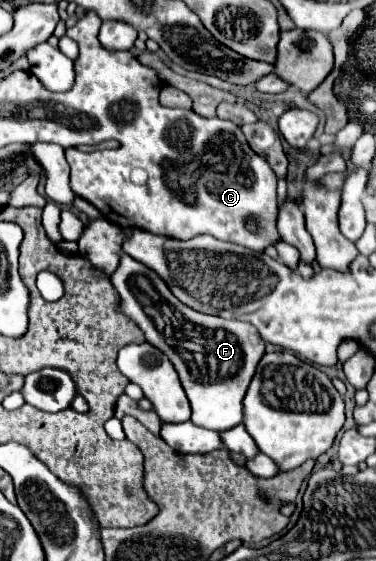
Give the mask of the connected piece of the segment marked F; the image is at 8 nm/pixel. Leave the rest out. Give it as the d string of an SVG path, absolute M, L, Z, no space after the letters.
M122 254L120 268L110 282L122 298L122 312L140 326L146 342L172 360L180 384L192 404L192 422L218 432L238 426L242 422L242 398L266 346L258 330L246 322L208 316L188 308L172 296L156 272L128 254Z

